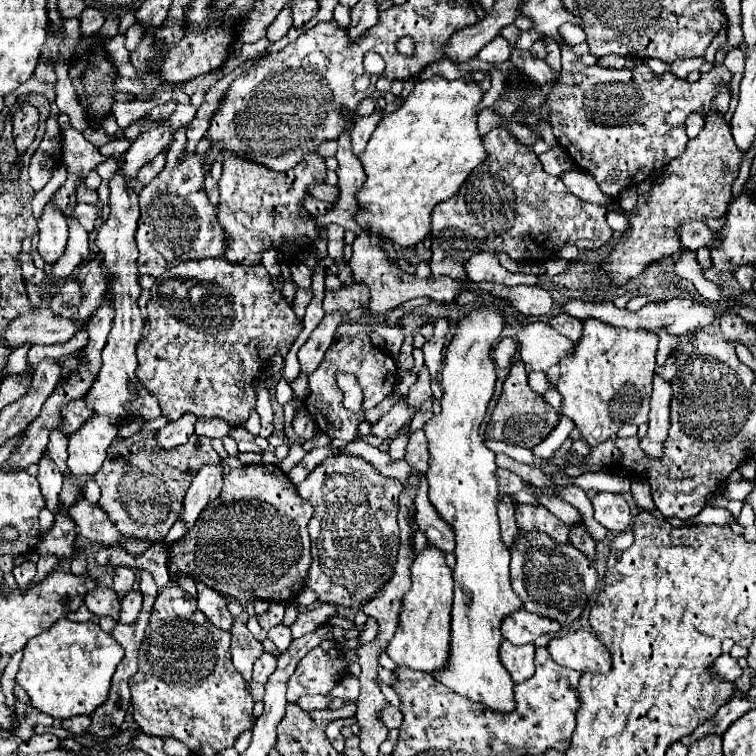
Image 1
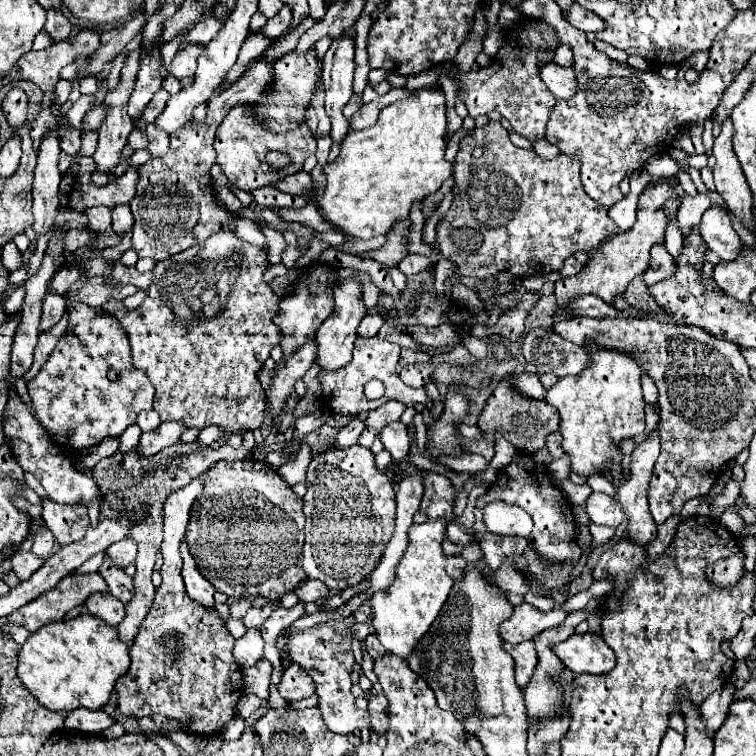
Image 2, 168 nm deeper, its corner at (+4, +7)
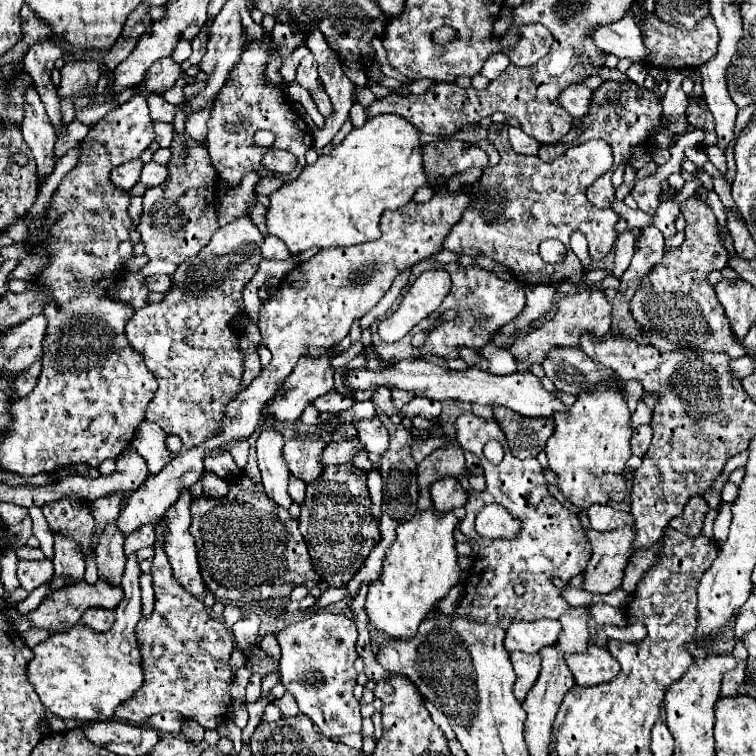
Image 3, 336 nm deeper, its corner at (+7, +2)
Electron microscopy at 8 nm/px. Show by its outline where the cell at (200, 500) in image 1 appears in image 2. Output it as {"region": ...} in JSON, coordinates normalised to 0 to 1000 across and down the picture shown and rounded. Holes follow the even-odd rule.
{"region":[[[255,632],[247,643],[224,653],[218,664],[218,712],[213,720],[213,733],[218,738],[213,751],[216,770],[205,780],[202,802],[171,860],[173,884],[155,899],[152,913],[157,918],[157,939],[165,947],[189,950],[218,944],[247,958],[255,971],[284,974],[311,947],[311,934],[321,918],[321,892],[308,870],[311,844],[300,836],[290,812],[284,807],[274,810],[274,804],[258,799],[242,778],[237,722],[245,712],[253,667],[266,651],[269,638]]]}

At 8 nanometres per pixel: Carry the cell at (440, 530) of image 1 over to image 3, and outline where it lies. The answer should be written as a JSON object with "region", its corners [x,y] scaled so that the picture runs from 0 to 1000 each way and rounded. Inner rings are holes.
{"region":[[[587,631],[577,639],[571,639],[569,652],[571,652],[571,663],[574,663],[577,676],[614,671],[614,665],[619,663],[619,649],[601,631]]]}

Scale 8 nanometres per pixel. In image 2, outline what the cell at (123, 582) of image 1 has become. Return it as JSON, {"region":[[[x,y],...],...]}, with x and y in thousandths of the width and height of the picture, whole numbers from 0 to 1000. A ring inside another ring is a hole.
{"region":[[[163,712],[142,725],[142,735],[157,751],[168,751],[171,746],[179,746],[179,733],[181,733],[181,720],[173,712]]]}

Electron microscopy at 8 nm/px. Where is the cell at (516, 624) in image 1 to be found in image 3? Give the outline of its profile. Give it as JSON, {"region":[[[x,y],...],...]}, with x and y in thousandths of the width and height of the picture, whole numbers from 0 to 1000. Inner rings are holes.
{"region":[[[680,821],[669,837],[667,853],[672,864],[714,864],[714,858],[735,853],[741,840],[741,821]]]}

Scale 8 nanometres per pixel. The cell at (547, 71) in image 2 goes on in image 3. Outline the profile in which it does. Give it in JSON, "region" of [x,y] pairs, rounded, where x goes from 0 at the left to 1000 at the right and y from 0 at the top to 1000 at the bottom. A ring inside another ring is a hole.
{"region":[[[757,112],[746,118],[746,126],[741,126],[741,136],[746,139],[746,144],[757,149],[757,155],[762,155],[765,160],[772,160],[772,155],[778,152],[780,134],[783,118],[778,118],[775,112]]]}

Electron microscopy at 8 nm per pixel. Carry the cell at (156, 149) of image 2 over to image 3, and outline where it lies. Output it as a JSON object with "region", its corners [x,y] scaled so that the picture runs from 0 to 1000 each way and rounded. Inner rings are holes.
{"region":[[[204,160],[204,173],[206,173],[206,189],[212,194],[225,194],[228,181],[230,181],[230,168],[225,163]]]}

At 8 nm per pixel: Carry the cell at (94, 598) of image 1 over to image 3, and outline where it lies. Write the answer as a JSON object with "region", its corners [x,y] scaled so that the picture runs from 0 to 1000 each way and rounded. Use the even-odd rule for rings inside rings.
{"region":[[[116,806],[106,821],[108,821],[108,827],[114,827],[130,837],[138,837],[138,835],[148,832],[148,827],[151,827],[151,808]]]}

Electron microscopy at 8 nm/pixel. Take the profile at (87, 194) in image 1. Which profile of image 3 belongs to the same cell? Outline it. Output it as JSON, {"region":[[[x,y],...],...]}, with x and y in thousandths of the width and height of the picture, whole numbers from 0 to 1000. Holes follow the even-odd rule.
{"region":[[[180,210],[180,213],[172,213],[172,216],[164,216],[159,221],[153,221],[146,234],[148,234],[148,242],[153,242],[156,247],[161,247],[164,253],[172,253],[183,237],[185,237],[185,229],[188,229],[188,213]]]}

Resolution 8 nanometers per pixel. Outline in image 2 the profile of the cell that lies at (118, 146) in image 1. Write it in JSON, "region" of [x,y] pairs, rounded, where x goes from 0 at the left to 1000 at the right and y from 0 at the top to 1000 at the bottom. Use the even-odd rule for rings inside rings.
{"region":[[[176,172],[169,180],[168,189],[179,198],[190,197],[193,198],[197,190],[196,183],[192,175],[185,172]]]}

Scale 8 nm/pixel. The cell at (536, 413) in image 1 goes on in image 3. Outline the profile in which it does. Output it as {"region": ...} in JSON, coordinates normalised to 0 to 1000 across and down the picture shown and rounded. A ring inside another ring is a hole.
{"region":[[[653,538],[653,552],[672,581],[677,602],[685,607],[709,604],[714,597],[720,597],[725,578],[733,573],[730,554],[688,552],[672,538]]]}

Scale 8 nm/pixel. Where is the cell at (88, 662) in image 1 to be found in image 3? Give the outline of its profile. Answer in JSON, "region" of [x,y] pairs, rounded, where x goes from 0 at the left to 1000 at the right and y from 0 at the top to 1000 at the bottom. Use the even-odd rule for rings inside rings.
{"region":[[[175,731],[167,739],[167,753],[161,763],[164,790],[156,800],[151,829],[140,837],[127,837],[114,827],[98,827],[90,835],[71,837],[53,853],[48,853],[45,872],[37,880],[37,898],[45,906],[56,933],[79,951],[101,951],[106,956],[116,954],[143,954],[159,930],[172,925],[190,903],[185,853],[177,837],[180,824],[188,816],[185,795],[185,747],[183,734]]]}

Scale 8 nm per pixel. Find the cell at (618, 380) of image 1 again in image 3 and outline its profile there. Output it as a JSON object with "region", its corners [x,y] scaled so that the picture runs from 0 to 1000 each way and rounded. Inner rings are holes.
{"region":[[[812,499],[810,504],[799,504],[799,509],[791,509],[791,515],[786,520],[765,522],[765,530],[751,541],[751,546],[735,546],[735,552],[733,552],[735,570],[722,583],[725,618],[735,626],[738,647],[743,649],[749,663],[762,668],[767,676],[775,676],[786,665],[825,663],[831,655],[823,623],[828,620],[828,610],[836,604],[836,597],[833,597],[836,567],[831,562],[836,546],[828,536],[823,515],[825,515],[825,509],[817,499]]]}

